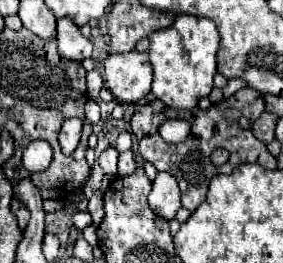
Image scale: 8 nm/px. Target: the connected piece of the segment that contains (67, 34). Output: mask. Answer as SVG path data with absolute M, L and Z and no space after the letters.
M58 18L56 38L58 38L58 52L64 58L84 60L92 54L92 42L88 38L84 38L80 28L66 18Z

